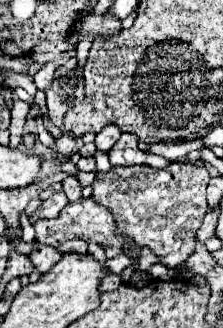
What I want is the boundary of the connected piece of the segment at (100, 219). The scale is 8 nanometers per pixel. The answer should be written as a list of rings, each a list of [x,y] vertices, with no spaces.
[[[92,197],[68,203],[62,209],[62,215],[58,215],[56,219],[44,219],[44,221],[40,219],[40,221],[34,223],[34,229],[36,229],[36,241],[44,243],[44,245],[52,245],[52,247],[58,247],[62,241],[68,241],[72,237],[80,237],[84,241],[92,239],[98,245],[102,245],[108,257],[116,257],[122,251],[136,251],[132,239],[118,237],[118,233],[116,233],[116,221],[114,221],[112,213],[104,205],[98,205]]]

